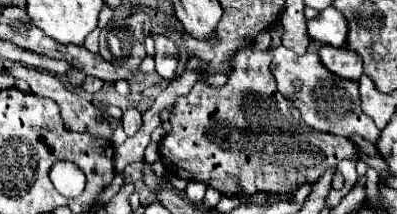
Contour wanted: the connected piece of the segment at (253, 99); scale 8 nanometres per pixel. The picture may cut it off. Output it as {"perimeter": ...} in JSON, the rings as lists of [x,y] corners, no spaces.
{"perimeter":[[[255,45],[241,49],[231,57],[231,73],[227,75],[227,83],[223,87],[213,87],[207,83],[207,75],[201,75],[201,79],[191,87],[189,95],[175,101],[169,115],[171,133],[161,139],[159,147],[161,161],[169,175],[187,181],[201,181],[231,197],[237,193],[237,177],[241,177],[241,185],[245,185],[249,193],[285,193],[285,189],[295,191],[305,183],[315,183],[325,173],[325,169],[335,167],[343,159],[351,159],[355,163],[359,161],[357,149],[353,151],[353,145],[349,145],[347,137],[317,131],[301,119],[297,107],[277,91],[269,65],[269,51],[259,51]]]}

